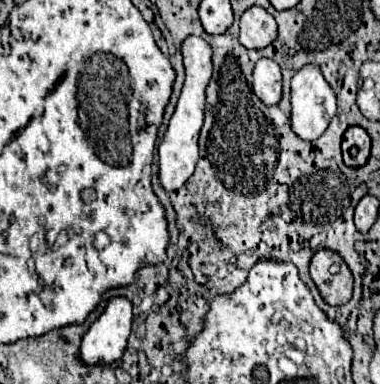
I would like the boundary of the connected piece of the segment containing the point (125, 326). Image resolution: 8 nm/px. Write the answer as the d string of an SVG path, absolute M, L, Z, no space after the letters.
M109 297L105 311L89 327L81 341L85 363L113 363L123 355L131 331L133 305L127 297Z

